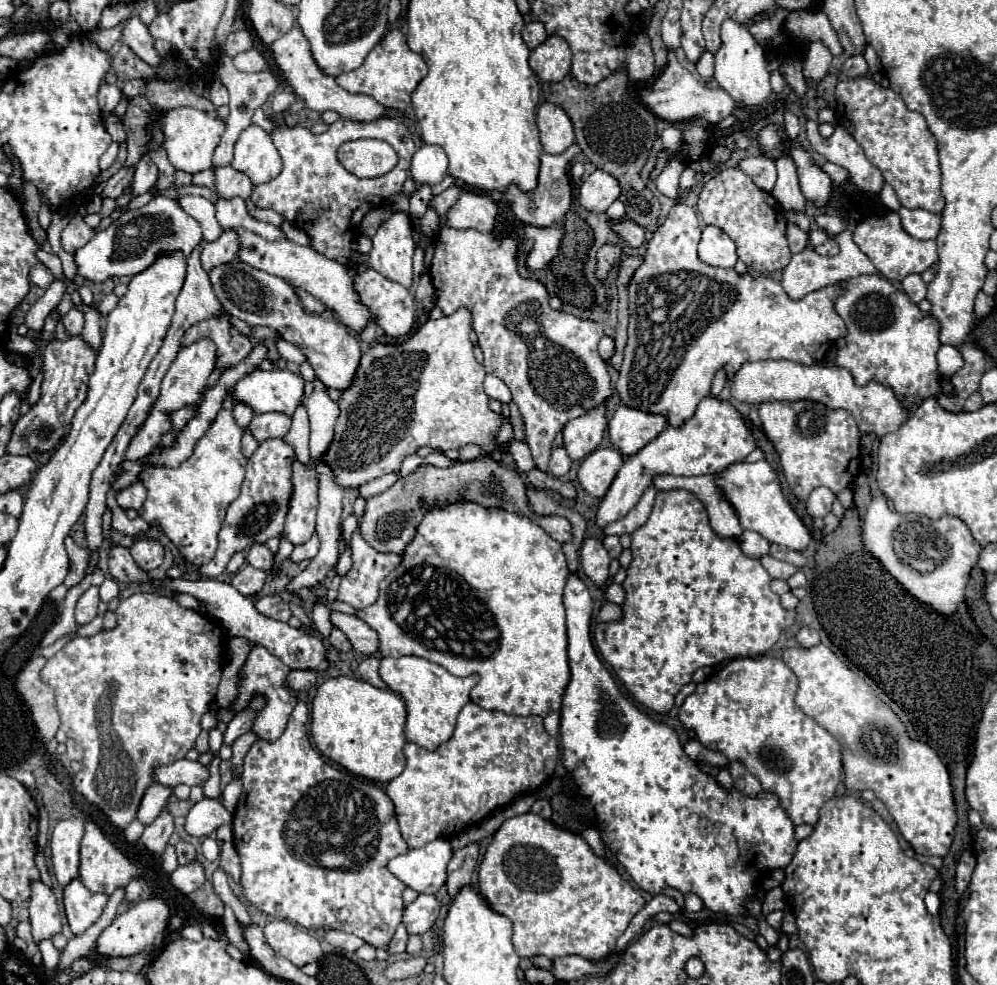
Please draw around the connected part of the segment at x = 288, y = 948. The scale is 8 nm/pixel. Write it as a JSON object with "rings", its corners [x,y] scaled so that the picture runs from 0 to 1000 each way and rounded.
{"rings":[[[274,934],[266,938],[264,946],[274,966],[282,973],[288,973],[296,981],[306,981],[324,971],[320,954],[292,936]]]}

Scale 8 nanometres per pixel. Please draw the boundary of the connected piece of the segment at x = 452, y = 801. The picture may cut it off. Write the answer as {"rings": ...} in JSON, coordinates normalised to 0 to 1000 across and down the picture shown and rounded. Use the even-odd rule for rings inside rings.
{"rings":[[[470,713],[464,717],[458,729],[458,739],[452,751],[442,755],[436,763],[430,763],[414,753],[406,755],[406,782],[402,788],[388,796],[388,808],[396,818],[396,830],[402,841],[402,849],[410,861],[422,861],[444,847],[456,849],[462,843],[476,839],[492,824],[513,816],[519,808],[525,808],[541,800],[557,782],[561,772],[561,755],[547,737],[543,727],[513,727],[507,723],[490,723]]]}

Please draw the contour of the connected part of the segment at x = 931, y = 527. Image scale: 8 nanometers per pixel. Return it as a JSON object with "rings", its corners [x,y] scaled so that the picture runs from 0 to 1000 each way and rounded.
{"rings":[[[878,504],[872,512],[866,550],[908,599],[944,623],[956,623],[966,611],[972,581],[980,573],[984,558],[970,532],[962,526],[934,528],[920,522],[902,522],[892,518],[886,504]]]}

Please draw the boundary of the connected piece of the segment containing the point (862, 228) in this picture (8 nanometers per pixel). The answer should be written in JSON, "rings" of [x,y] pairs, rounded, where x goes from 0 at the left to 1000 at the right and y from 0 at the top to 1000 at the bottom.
{"rings":[[[896,213],[884,219],[878,217],[866,219],[856,234],[856,246],[862,250],[862,254],[870,258],[870,262],[878,268],[882,278],[896,286],[904,286],[910,278],[924,278],[940,266],[940,246],[924,246],[914,242],[906,234],[902,217]]]}

